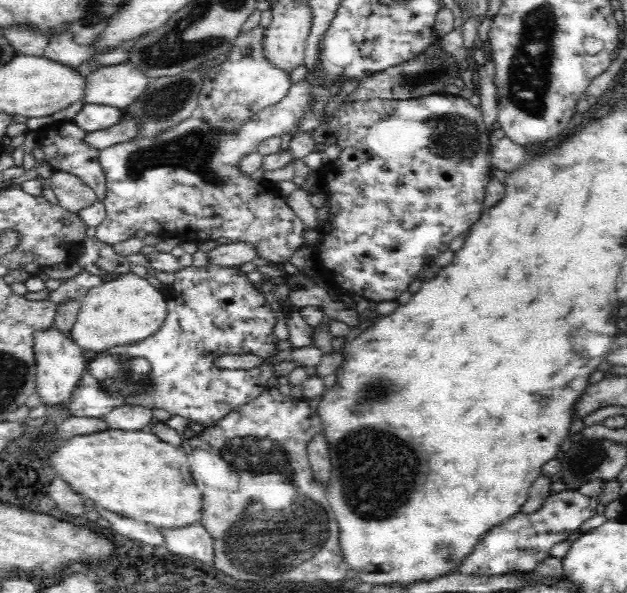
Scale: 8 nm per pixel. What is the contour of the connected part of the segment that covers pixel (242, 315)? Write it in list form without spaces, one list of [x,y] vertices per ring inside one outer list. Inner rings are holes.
[[[209,262],[203,267],[197,267],[197,265],[192,264],[189,267],[179,269],[179,271],[176,271],[173,274],[175,276],[175,280],[164,291],[168,305],[168,314],[163,322],[162,328],[155,333],[155,337],[145,339],[143,340],[143,343],[114,347],[110,350],[99,352],[94,359],[88,362],[80,387],[74,391],[70,404],[67,406],[70,415],[82,418],[102,419],[102,417],[105,417],[105,415],[121,406],[143,407],[148,410],[165,409],[172,416],[179,415],[189,421],[193,421],[193,423],[199,423],[206,428],[217,426],[218,423],[226,417],[226,415],[238,410],[240,407],[246,406],[248,403],[254,402],[259,395],[269,388],[267,386],[267,381],[269,381],[271,377],[275,377],[275,364],[279,363],[277,357],[282,351],[279,349],[279,339],[275,337],[275,325],[277,325],[275,311],[271,309],[271,305],[269,304],[269,301],[267,301],[267,297],[259,291],[260,285],[249,281],[247,273],[245,273],[245,271],[241,271],[238,266],[229,266],[226,264]],[[225,353],[238,353],[239,355],[249,353],[261,358],[261,363],[259,363],[259,365],[255,365],[255,367],[251,367],[251,369],[226,370],[215,367],[215,364],[213,364],[215,357],[217,357],[217,355],[225,355]]]

